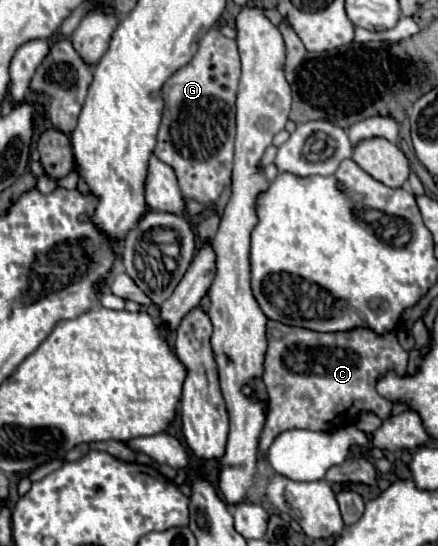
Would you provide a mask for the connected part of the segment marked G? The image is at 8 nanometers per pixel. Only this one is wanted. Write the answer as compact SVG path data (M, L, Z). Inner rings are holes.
M212 28L204 34L194 58L176 70L162 88L164 112L154 154L174 170L184 198L196 200L208 210L214 208L222 190L230 184L238 80L240 56L236 40Z

